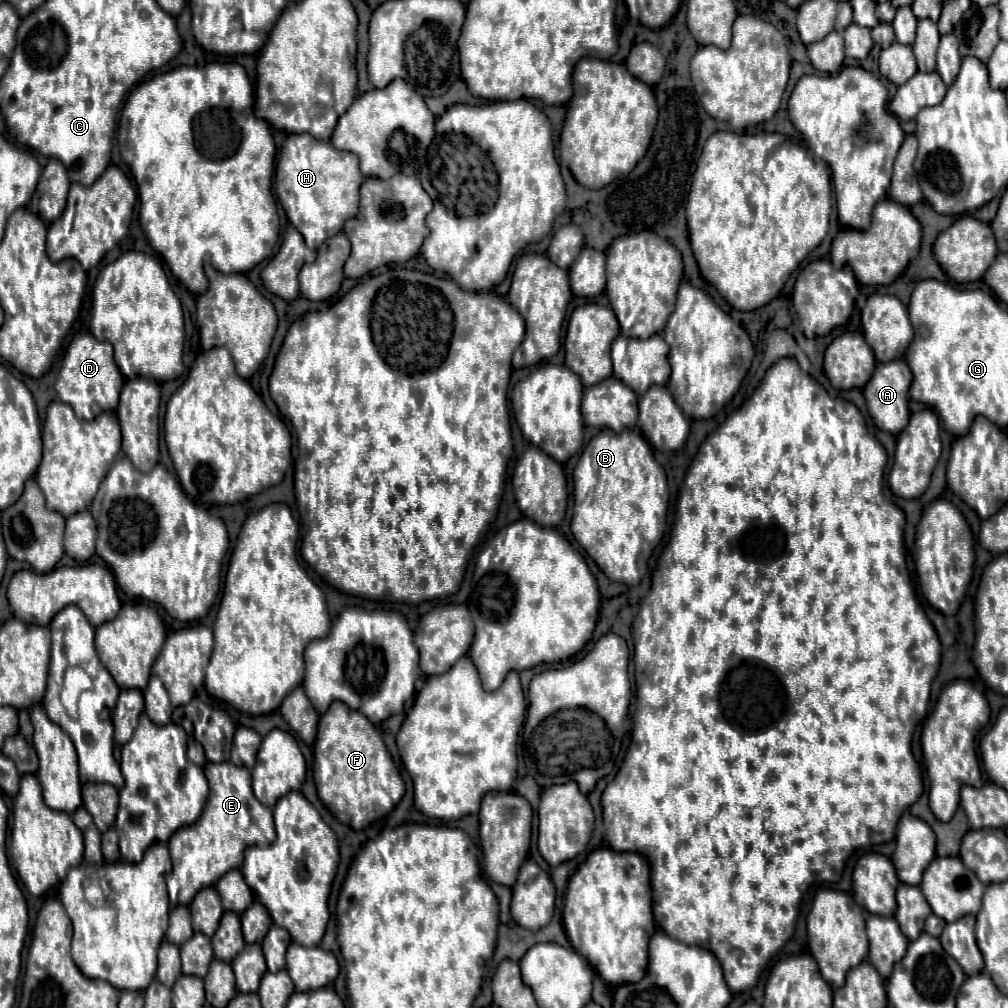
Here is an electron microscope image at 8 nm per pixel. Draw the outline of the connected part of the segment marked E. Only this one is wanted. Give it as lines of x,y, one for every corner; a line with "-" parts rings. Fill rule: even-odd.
207,763
205,775
211,791
201,819
195,825
179,829
169,839
173,869
165,875
165,881
171,909
177,905
188,906
197,891
215,885
223,873
239,869
243,863
243,851
247,847
265,847
275,841
273,813
267,805
255,799
247,767
239,767
233,763

